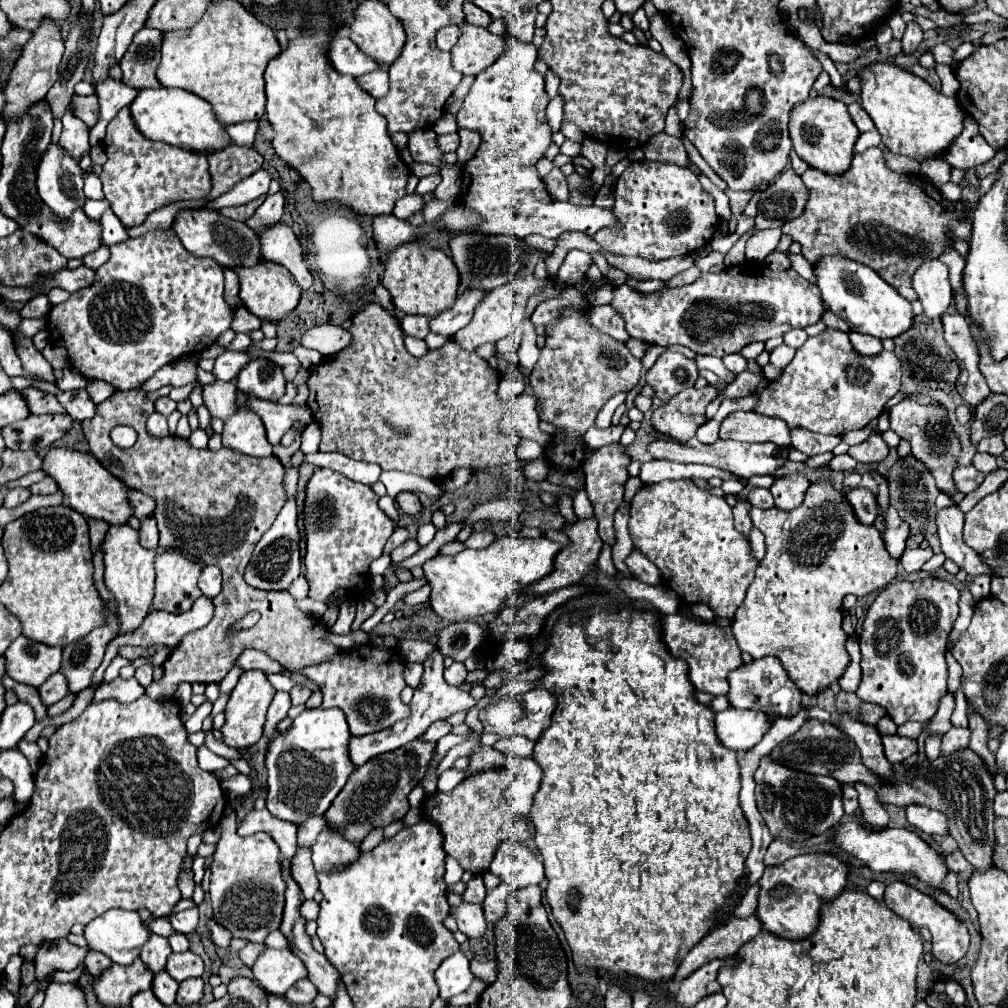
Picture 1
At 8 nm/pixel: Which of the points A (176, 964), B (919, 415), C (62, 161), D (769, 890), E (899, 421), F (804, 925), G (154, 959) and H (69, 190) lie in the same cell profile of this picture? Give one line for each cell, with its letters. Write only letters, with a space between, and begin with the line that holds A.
A
B E
C H
D F
G

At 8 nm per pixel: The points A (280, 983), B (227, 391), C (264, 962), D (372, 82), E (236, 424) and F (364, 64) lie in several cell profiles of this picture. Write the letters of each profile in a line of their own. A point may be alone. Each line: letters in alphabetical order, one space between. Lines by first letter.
A C
B
D
E
F

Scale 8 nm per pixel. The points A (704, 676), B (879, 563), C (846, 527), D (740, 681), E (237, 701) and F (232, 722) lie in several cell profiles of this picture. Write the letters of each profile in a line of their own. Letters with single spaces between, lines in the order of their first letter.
A
B C
D
E F

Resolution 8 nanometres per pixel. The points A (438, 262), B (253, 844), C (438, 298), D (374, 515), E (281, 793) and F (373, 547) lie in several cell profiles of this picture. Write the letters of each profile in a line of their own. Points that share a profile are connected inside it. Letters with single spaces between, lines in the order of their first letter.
A C
B
D F
E

